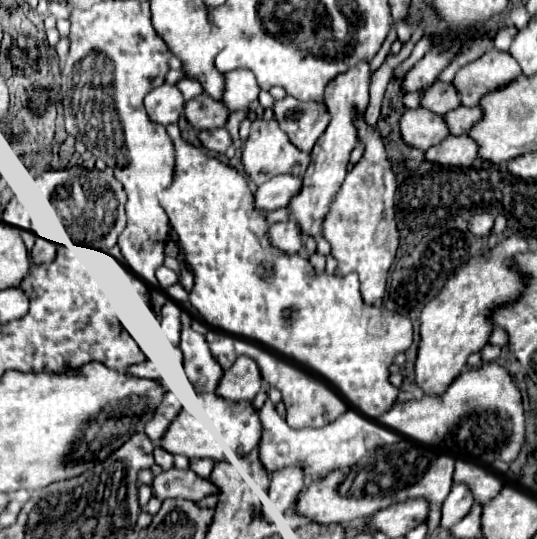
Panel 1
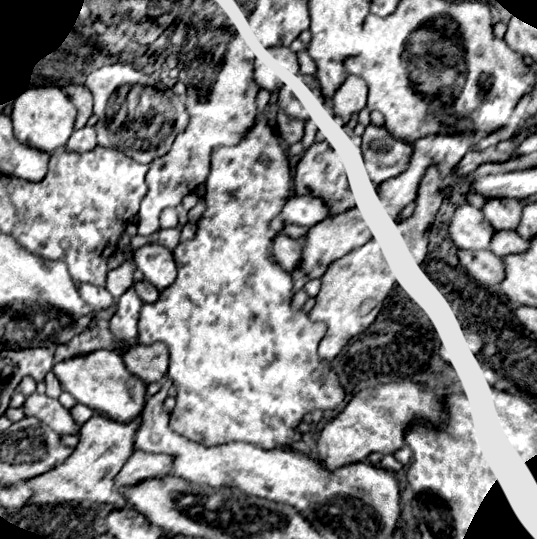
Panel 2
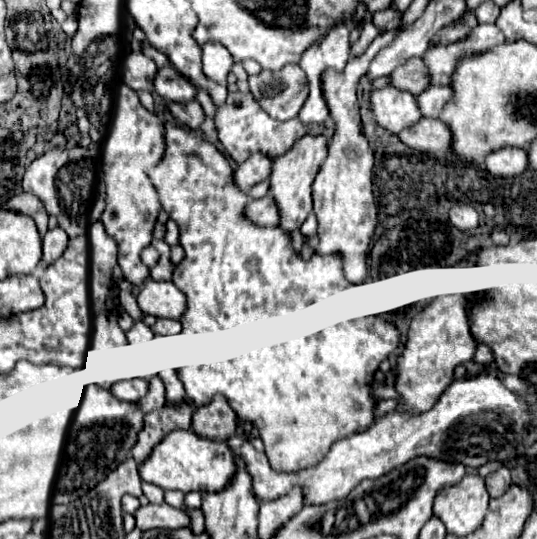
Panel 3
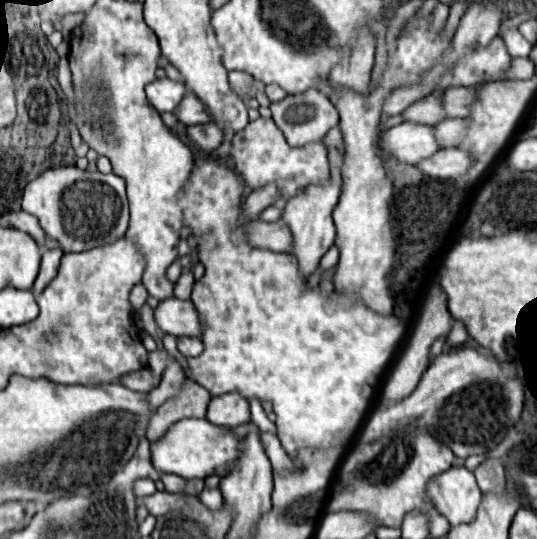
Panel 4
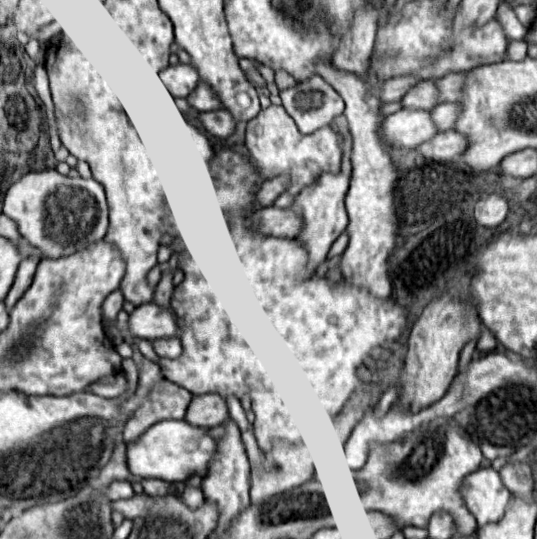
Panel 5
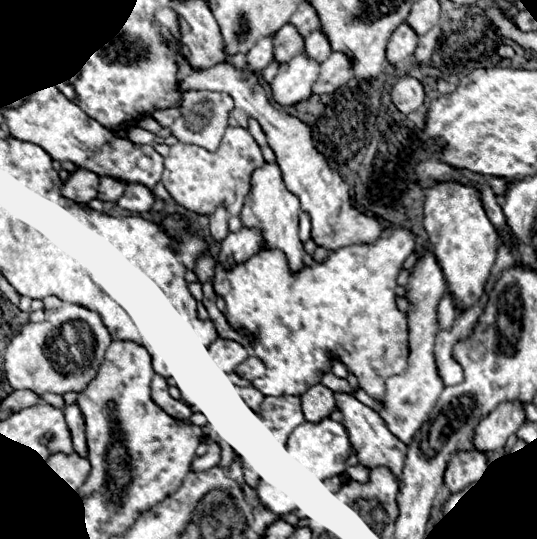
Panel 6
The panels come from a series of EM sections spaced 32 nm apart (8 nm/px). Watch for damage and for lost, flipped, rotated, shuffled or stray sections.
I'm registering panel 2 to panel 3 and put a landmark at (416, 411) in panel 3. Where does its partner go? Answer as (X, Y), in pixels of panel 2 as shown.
(317, 465)

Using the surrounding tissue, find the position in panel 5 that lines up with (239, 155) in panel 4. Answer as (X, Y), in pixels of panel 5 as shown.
(255, 142)

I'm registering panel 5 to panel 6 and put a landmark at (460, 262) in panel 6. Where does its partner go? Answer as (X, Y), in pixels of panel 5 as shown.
(416, 378)

